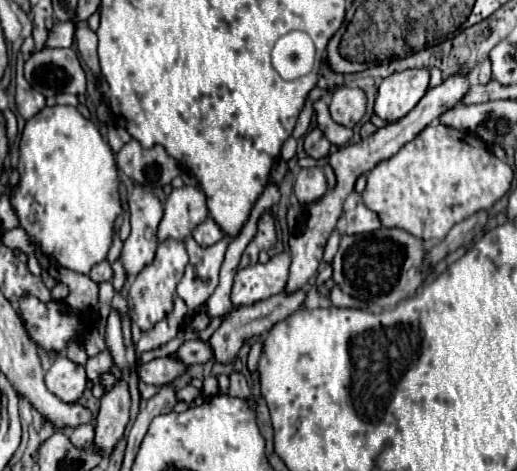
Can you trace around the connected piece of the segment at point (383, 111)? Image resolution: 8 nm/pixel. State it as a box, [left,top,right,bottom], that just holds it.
[375,69,427,121]

